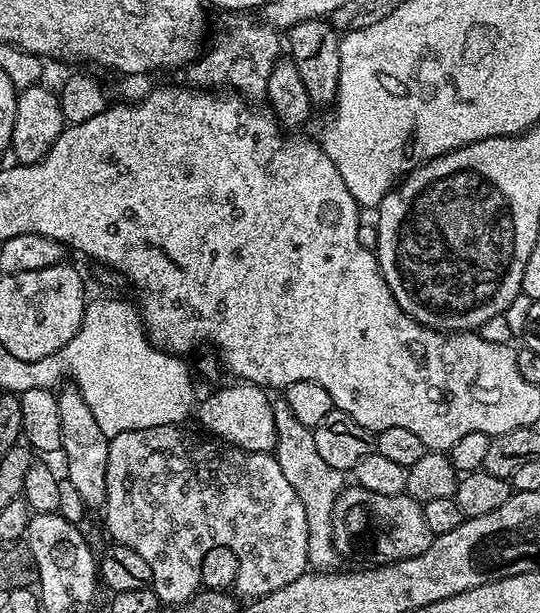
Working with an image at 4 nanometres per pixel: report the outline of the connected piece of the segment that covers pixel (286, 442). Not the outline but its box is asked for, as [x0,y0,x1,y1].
[272,398,343,570]

